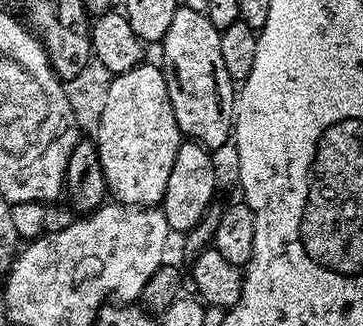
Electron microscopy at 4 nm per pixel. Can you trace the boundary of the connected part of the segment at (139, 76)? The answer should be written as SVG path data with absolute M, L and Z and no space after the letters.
M143 61L137 67L128 69L128 73L120 73L113 76L107 89L107 101L104 103L103 116L100 117L99 127L96 132L96 144L100 155L100 165L104 169L104 181L106 190L117 202L124 203L128 207L158 207L164 197L164 189L168 185L168 177L172 174L172 161L176 161L176 149L184 142L181 129L176 125L176 117L172 113L172 101L168 97L168 85L166 78L162 76L161 66L154 67L149 61Z

